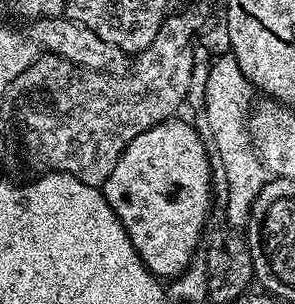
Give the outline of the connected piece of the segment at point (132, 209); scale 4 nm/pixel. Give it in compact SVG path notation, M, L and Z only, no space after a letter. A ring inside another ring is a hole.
M167 120L148 128L148 132L140 132L140 136L128 144L120 160L116 160L116 168L112 168L108 180L100 187L102 195L128 232L140 260L159 280L177 279L190 267L190 261L199 249L198 241L202 238L206 217L210 214L211 151L208 146L206 151L201 136L188 123L178 121Z

